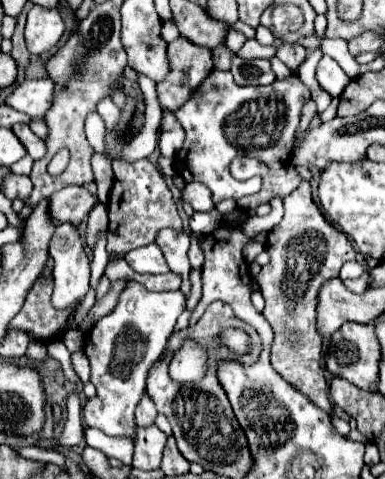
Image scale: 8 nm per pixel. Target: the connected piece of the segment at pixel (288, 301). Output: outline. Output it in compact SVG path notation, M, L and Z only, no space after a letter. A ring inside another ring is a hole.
M302 181L296 191L284 197L284 219L268 231L266 239L266 251L270 253L270 263L264 265L256 277L256 283L260 287L260 293L266 299L264 307L264 317L274 329L274 343L272 343L272 367L286 377L292 385L296 385L304 395L308 395L320 409L332 415L332 405L328 399L328 387L324 379L324 371L320 367L320 357L322 357L322 337L316 331L316 295L322 287L322 283L330 277L338 277L340 267L346 261L352 261L356 257L356 251L352 249L350 241L346 239L344 233L336 231L320 213L316 203L312 201L310 195L310 185L308 181Z

